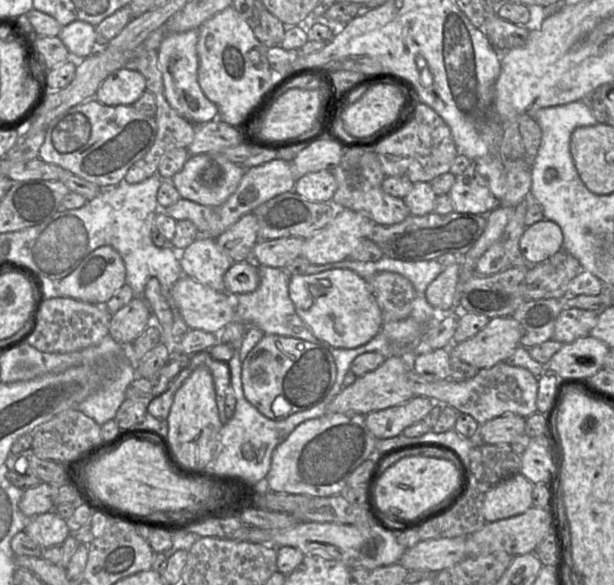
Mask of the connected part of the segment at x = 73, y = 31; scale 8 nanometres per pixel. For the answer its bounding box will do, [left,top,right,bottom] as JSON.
[58,21,98,62]

